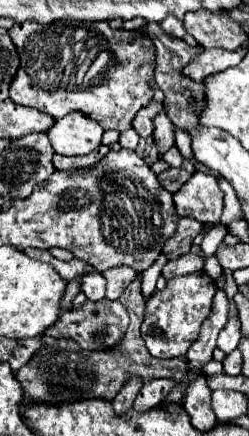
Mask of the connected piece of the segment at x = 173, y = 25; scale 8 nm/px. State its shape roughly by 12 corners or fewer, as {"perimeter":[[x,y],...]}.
{"perimeter":[[167,17],[161,23],[163,31],[177,35],[185,35],[183,23],[177,17]]}

